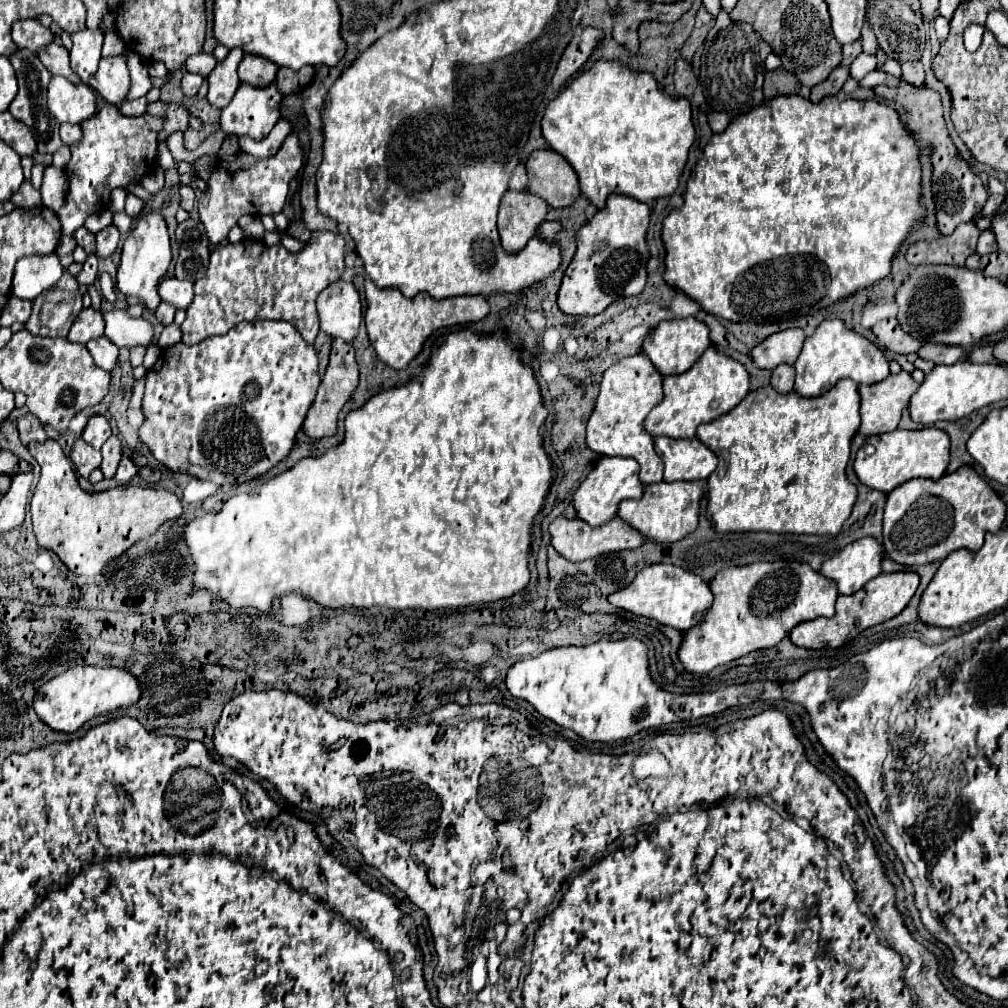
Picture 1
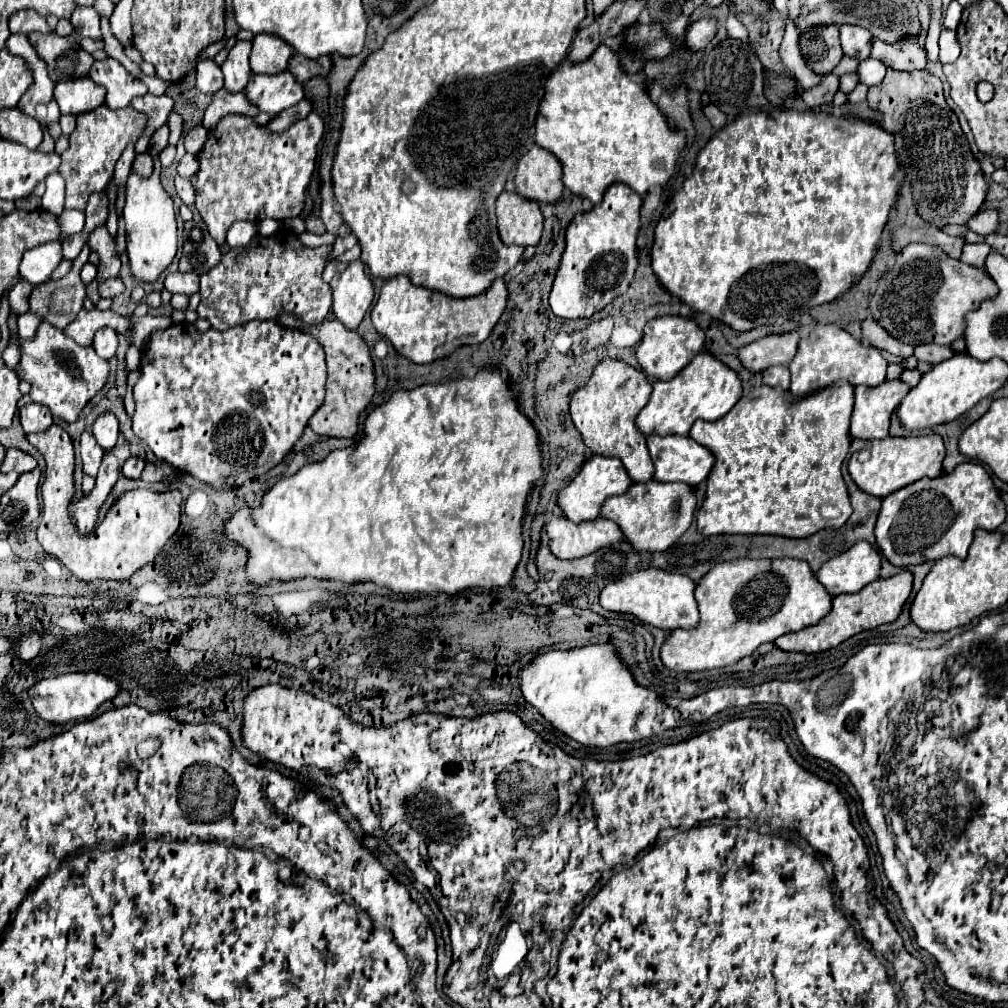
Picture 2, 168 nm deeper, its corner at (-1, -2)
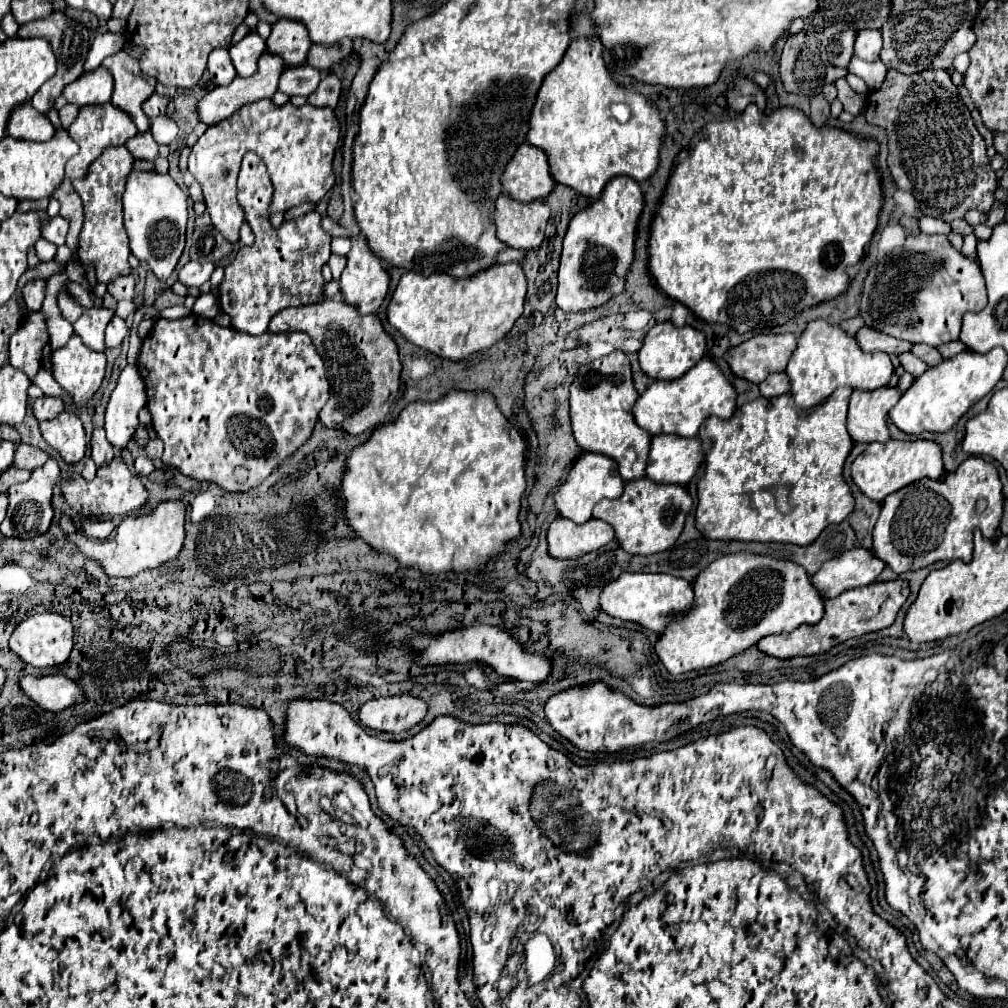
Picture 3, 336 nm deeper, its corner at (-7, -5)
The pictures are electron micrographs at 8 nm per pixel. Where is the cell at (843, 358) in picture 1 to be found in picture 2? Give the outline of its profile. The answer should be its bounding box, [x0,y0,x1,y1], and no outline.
[789,323,889,397]

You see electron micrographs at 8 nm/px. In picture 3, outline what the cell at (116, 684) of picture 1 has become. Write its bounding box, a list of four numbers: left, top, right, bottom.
[19,674,83,712]

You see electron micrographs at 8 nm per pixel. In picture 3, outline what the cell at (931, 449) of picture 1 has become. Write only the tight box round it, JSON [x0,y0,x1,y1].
[851,440,943,502]

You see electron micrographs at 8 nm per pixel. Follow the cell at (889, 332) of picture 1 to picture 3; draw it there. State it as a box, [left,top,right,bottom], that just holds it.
[855,326,911,354]

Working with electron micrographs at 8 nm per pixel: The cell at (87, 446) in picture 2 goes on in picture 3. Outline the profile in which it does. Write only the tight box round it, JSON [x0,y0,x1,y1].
[91,428,115,466]

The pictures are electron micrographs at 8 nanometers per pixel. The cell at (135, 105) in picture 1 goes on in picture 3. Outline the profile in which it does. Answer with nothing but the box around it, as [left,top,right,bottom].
[143,92,169,120]

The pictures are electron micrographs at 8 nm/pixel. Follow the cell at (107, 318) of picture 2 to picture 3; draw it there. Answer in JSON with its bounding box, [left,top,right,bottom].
[73,306,113,352]

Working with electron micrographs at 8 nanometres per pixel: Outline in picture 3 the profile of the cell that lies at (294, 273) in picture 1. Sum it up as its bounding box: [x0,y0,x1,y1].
[219,152,331,334]

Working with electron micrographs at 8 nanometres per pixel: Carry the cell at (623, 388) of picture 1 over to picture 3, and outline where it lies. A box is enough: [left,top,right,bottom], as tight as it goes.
[569,350,651,482]

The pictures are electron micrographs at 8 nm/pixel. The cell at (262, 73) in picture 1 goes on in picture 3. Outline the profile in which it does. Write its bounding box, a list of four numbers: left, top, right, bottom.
[267,20,311,68]

